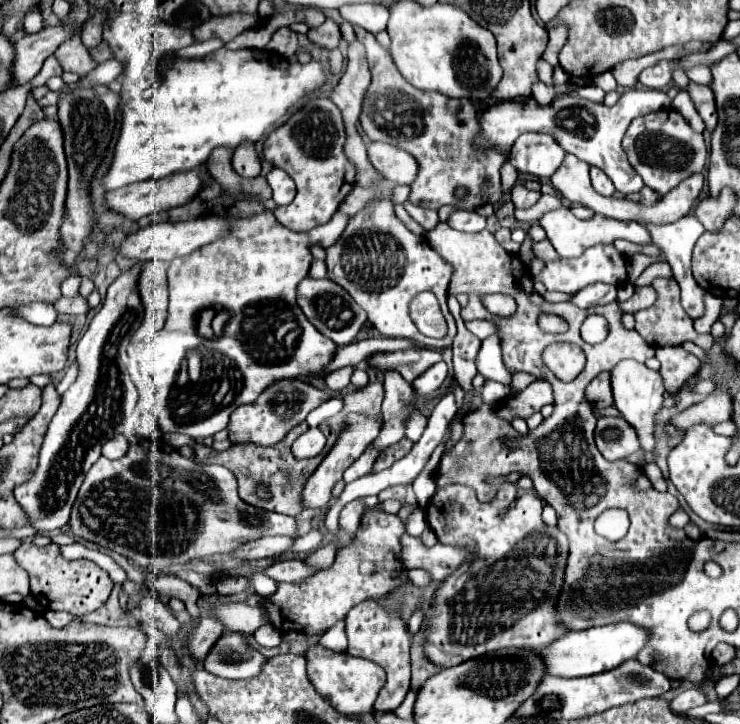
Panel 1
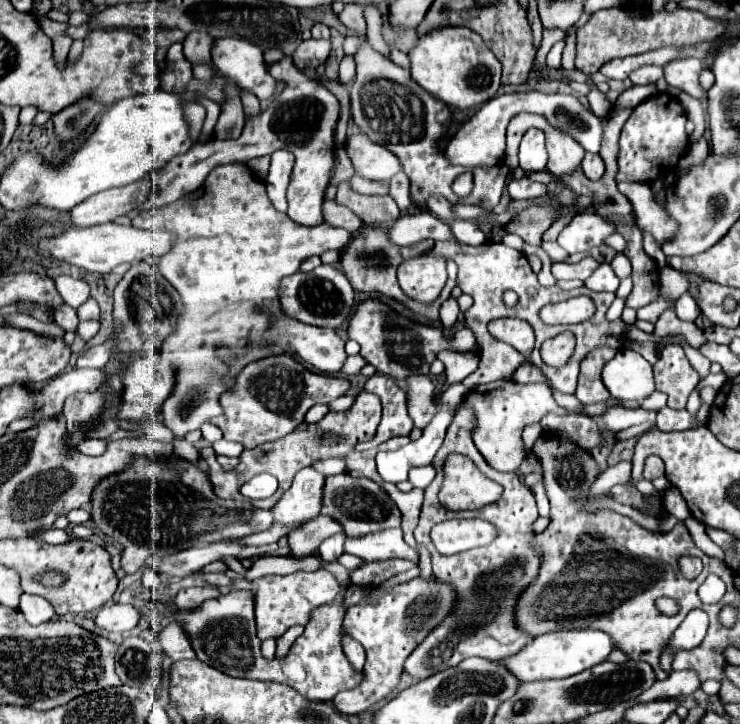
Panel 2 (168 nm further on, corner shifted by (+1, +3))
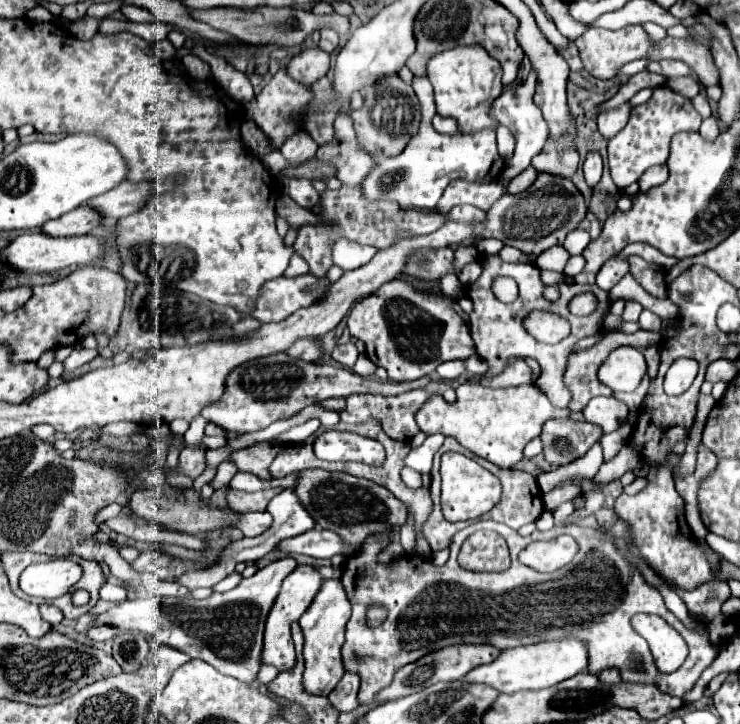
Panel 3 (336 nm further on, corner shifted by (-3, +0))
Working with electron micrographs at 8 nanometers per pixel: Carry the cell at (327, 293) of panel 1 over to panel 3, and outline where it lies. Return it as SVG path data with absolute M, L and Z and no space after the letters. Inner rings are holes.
M312 274L286 278L280 276L276 280L266 282L262 288L262 298L256 302L256 310L252 312L254 318L260 322L282 322L290 314L300 308L310 308L322 302L332 286L332 280L318 278Z

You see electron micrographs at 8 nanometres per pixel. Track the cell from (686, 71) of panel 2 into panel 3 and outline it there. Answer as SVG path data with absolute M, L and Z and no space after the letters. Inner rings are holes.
M662 60L662 62L650 62L646 66L650 72L662 74L666 78L678 78L678 76L690 76L692 70L688 64L680 62L680 60Z

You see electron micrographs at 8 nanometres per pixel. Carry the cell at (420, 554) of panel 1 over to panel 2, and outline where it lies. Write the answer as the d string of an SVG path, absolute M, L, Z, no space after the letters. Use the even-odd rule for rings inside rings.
M388 529L388 531L378 531L374 535L364 535L364 537L348 537L344 541L344 553L358 555L364 561L378 561L378 559L410 559L418 563L418 555L414 549L406 545L402 539L400 529Z

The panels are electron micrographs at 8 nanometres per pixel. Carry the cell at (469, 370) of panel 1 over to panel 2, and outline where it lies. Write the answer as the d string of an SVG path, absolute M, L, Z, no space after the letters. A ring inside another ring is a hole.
M462 407L456 413L454 421L450 423L442 447L438 449L436 457L432 459L432 465L436 469L436 477L426 487L420 523L416 527L416 533L414 533L416 541L430 551L434 575L456 587L458 605L456 605L454 613L450 617L446 617L442 621L442 625L438 625L406 659L404 671L412 677L412 681L422 681L422 679L426 679L426 677L430 677L438 671L444 671L448 667L456 667L460 661L464 661L468 657L502 661L510 655L516 655L522 647L526 647L528 641L532 641L532 637L528 633L524 633L516 627L514 605L516 605L518 593L522 593L538 573L540 557L530 547L532 535L534 535L530 525L538 517L538 509L536 509L532 491L520 481L520 477L516 473L500 473L486 463L486 459L480 455L480 451L472 443L472 435L470 435L472 425L474 425L474 415L470 413L470 409ZM454 451L470 457L484 475L498 481L506 489L504 489L502 497L498 501L486 505L482 509L482 515L480 515L486 521L496 525L496 529L498 529L496 541L488 547L476 547L476 549L468 549L468 551L456 553L452 557L446 557L446 555L440 555L434 549L434 545L430 541L430 529L436 523L440 523L442 513L446 513L446 509L438 503L438 491L440 491L440 485L442 485L444 459L448 457L448 453L454 453Z

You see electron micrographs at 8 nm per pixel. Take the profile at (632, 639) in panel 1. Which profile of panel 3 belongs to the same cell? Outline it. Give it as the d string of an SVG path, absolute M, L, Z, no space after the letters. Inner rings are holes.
M564 638L564 640L552 640L552 642L538 642L530 646L510 648L502 650L502 654L484 666L476 666L466 674L464 680L468 682L482 682L488 686L494 686L500 692L518 692L518 690L538 690L538 688L550 688L558 682L564 682L578 672L584 672L588 668L588 646L582 640L576 638Z

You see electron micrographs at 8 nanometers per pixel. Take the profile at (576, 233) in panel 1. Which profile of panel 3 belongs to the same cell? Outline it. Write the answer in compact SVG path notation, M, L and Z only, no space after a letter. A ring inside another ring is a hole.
M576 228L572 230L566 240L564 240L564 248L570 252L570 254L582 254L582 250L590 244L590 232L584 230L584 228Z

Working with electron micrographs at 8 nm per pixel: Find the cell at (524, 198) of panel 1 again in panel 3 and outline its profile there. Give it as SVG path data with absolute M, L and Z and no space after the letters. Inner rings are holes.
M530 166L530 170L524 170L524 172L518 174L516 178L512 178L512 182L508 184L508 192L510 192L510 194L524 192L524 190L528 190L528 188L534 184L536 178L538 178L538 172Z

